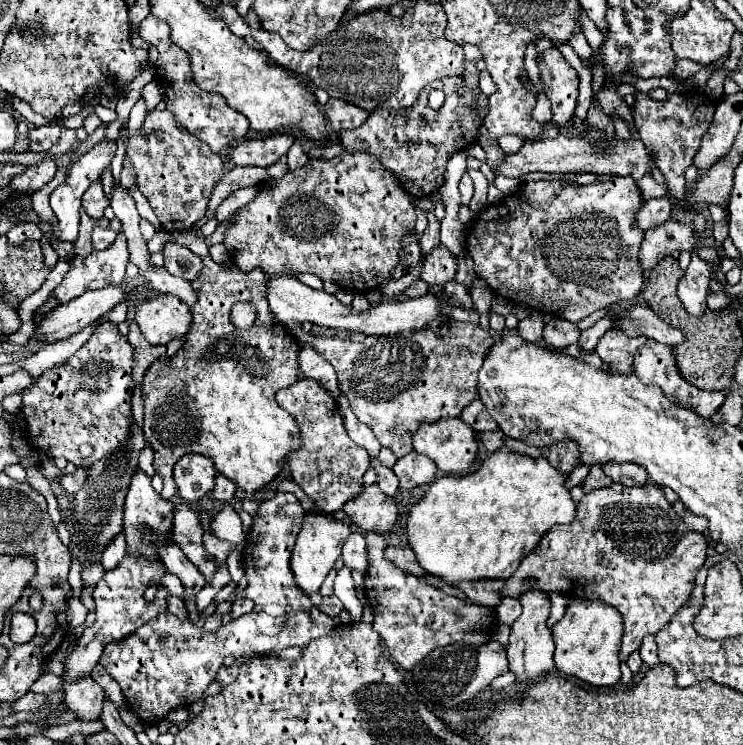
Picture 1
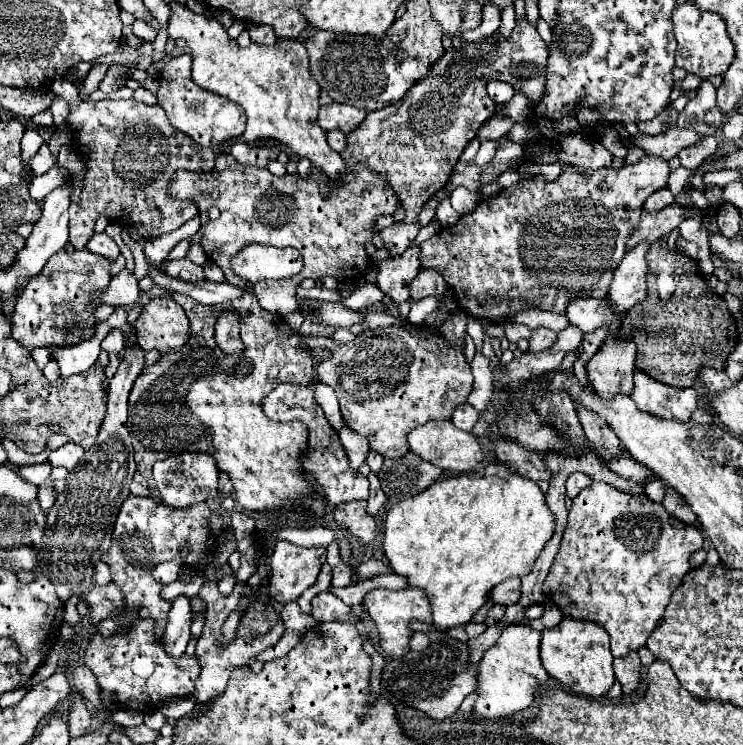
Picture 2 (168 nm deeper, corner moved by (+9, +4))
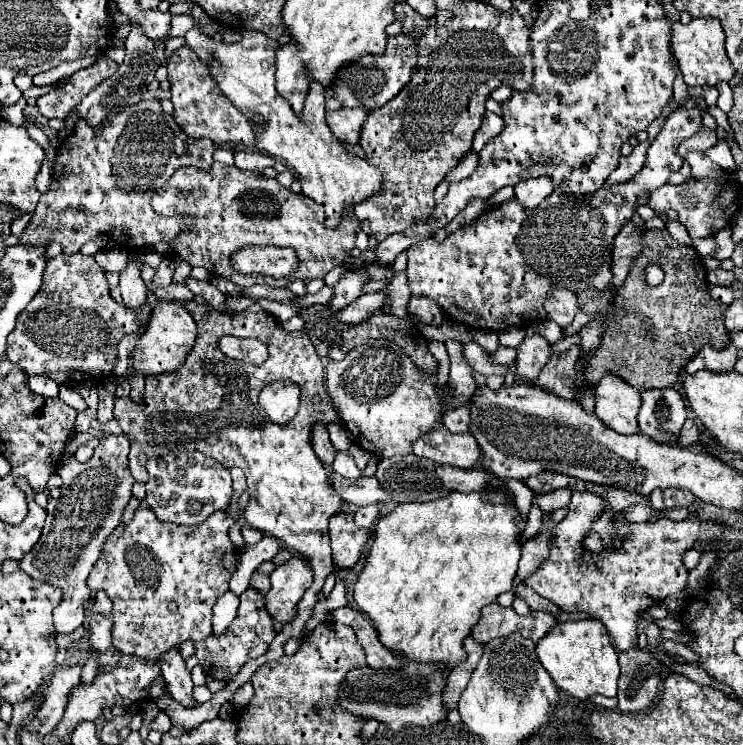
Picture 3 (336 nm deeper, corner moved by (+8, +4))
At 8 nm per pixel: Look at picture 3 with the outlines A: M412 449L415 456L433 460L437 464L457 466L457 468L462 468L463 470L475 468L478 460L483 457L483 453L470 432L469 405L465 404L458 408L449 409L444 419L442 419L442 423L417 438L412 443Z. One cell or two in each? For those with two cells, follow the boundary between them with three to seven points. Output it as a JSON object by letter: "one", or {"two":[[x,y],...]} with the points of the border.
{"A":{"two":[[441,423],[454,433],[469,431]]}}

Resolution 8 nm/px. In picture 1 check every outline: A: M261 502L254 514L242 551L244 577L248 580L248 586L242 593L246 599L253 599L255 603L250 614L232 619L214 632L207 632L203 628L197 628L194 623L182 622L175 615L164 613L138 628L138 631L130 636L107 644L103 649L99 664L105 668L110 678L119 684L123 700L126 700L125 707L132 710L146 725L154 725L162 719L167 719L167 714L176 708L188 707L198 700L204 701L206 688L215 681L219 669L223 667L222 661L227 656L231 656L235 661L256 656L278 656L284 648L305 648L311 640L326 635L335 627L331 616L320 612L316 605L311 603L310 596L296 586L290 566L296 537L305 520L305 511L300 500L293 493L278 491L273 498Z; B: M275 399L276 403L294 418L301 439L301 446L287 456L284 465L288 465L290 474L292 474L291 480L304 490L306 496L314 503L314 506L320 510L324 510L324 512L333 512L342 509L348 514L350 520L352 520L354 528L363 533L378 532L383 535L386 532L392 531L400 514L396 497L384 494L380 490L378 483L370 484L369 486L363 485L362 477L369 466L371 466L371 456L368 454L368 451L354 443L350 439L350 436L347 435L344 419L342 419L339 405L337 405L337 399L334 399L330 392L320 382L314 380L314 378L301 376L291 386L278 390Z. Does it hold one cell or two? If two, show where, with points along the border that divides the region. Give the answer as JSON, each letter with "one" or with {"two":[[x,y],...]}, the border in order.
{"A":"one","B":{"two":[[363,485],[356,495],[346,502],[342,508]]}}

